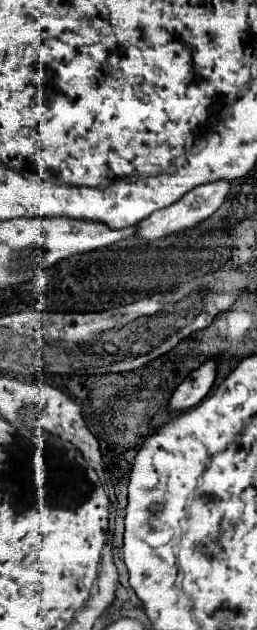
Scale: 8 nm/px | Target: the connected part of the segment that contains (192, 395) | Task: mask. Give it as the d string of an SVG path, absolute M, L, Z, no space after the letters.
M207 359L201 367L197 367L173 393L171 397L171 407L173 409L191 409L197 403L201 403L201 399L209 393L213 381L217 375L217 359Z

